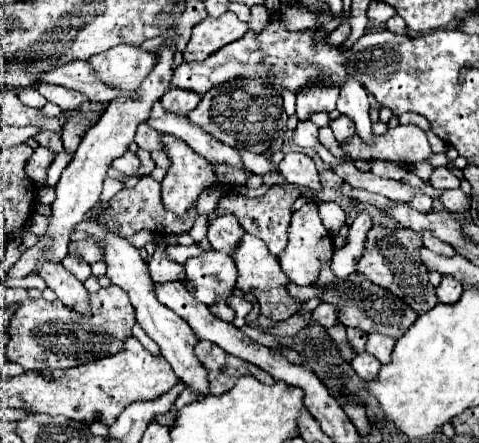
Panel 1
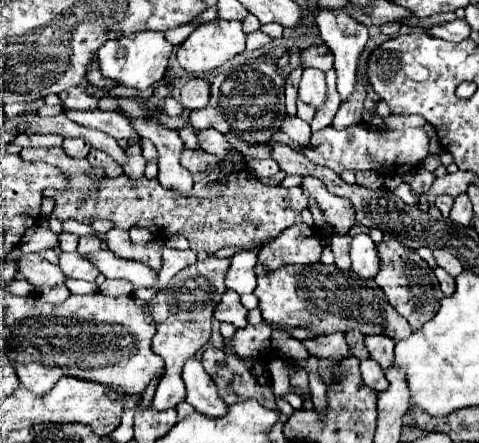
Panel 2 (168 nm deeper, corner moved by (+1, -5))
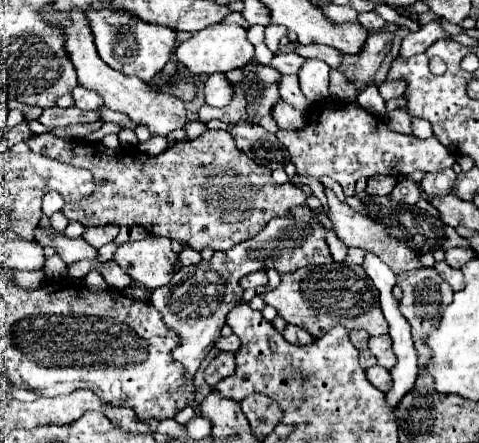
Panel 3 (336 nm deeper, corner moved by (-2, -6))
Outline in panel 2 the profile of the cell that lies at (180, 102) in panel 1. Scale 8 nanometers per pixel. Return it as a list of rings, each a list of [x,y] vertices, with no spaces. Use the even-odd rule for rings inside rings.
[[[201,77],[189,79],[185,87],[181,89],[181,105],[189,113],[193,109],[201,109],[209,103],[209,93],[211,93],[211,83]]]

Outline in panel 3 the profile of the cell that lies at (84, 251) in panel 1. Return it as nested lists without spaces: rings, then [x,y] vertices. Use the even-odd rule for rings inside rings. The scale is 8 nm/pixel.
[[[108,224],[108,226],[98,226],[98,228],[88,228],[84,234],[82,234],[82,238],[90,244],[90,246],[94,246],[94,248],[100,248],[100,246],[104,246],[104,244],[108,244],[108,242],[112,242],[114,238],[116,238],[116,234],[118,234],[118,226],[116,224]]]

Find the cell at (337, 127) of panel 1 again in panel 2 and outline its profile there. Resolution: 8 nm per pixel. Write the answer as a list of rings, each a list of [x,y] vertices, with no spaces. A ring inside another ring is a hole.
[[[357,79],[353,97],[349,97],[349,101],[341,103],[335,119],[333,119],[333,127],[335,129],[345,129],[349,125],[357,125],[357,121],[361,121],[361,109],[363,109],[363,101],[365,101],[365,83],[361,79]]]

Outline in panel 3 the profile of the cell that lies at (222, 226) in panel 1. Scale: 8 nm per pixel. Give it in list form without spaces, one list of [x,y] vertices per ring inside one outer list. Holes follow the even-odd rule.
[[[256,270],[252,274],[246,274],[242,280],[240,280],[240,286],[246,290],[246,288],[258,288],[258,286],[266,286],[268,284],[268,278],[264,274],[264,270]]]

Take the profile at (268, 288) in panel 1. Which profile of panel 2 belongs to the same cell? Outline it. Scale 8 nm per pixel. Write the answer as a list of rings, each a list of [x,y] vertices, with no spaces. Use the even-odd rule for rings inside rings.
[[[257,265],[257,287],[255,297],[259,299],[259,309],[269,325],[277,327],[303,327],[315,335],[347,333],[349,329],[359,329],[363,335],[387,335],[395,341],[407,339],[413,331],[409,323],[389,305],[385,293],[369,283],[355,289],[335,287],[335,265],[285,265],[277,271],[265,271]]]

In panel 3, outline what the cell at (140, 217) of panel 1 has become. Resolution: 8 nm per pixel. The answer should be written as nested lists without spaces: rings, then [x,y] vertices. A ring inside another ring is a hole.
[[[208,130],[204,136],[196,140],[186,140],[176,146],[170,146],[160,156],[152,158],[136,148],[118,148],[108,150],[102,144],[84,144],[70,138],[56,138],[54,134],[40,134],[26,140],[32,152],[56,158],[64,164],[72,164],[78,168],[88,168],[94,172],[94,192],[80,200],[78,204],[66,204],[62,214],[68,220],[80,222],[84,228],[118,224],[118,226],[144,226],[154,236],[166,236],[172,240],[184,240],[196,252],[204,248],[212,250],[230,250],[232,246],[254,238],[272,218],[290,216],[290,208],[304,206],[308,194],[300,190],[296,184],[274,184],[270,170],[266,166],[256,164],[244,150],[240,150],[234,138],[224,130]]]

